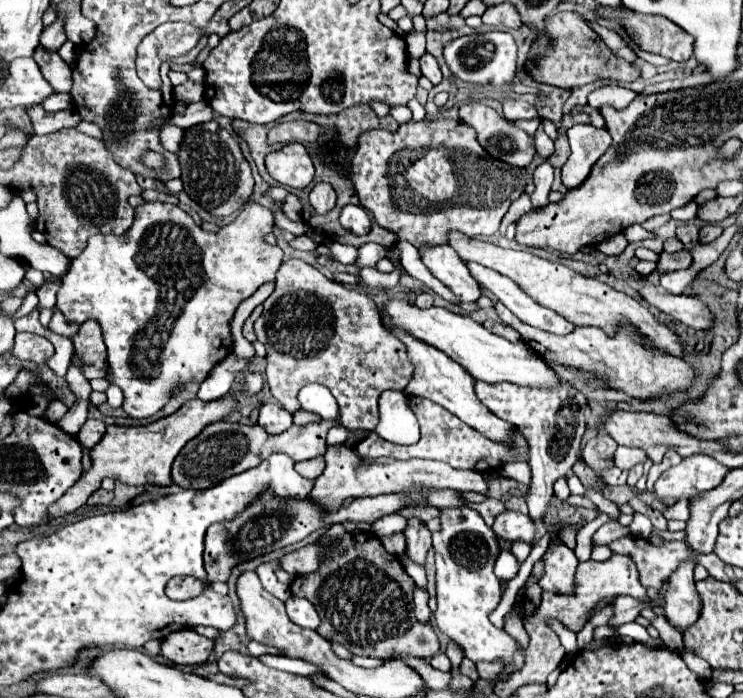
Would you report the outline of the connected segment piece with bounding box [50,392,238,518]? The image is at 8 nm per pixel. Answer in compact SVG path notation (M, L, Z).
M228 392L226 396L212 400L212 402L204 402L198 398L188 400L174 414L160 418L146 426L118 426L118 424L108 426L104 438L90 450L90 456L92 456L90 470L86 474L82 474L82 478L56 504L52 504L50 516L52 518L66 516L66 514L78 510L80 506L84 506L88 496L100 488L100 482L106 476L120 480L124 484L170 486L172 484L170 466L172 466L174 458L178 456L178 452L182 450L182 446L188 440L192 440L200 430L204 430L204 426L224 420L232 410L236 410L236 406L238 406L238 392Z

